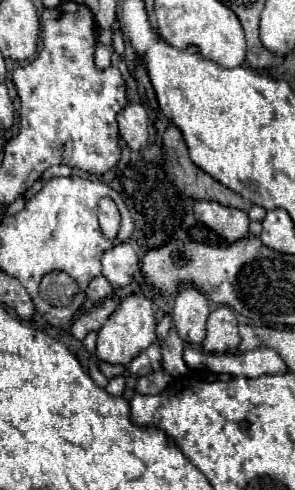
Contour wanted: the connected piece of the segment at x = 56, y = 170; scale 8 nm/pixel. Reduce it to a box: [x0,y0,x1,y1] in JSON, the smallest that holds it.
[41,164,71,182]

